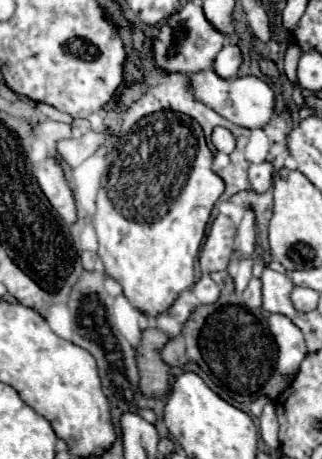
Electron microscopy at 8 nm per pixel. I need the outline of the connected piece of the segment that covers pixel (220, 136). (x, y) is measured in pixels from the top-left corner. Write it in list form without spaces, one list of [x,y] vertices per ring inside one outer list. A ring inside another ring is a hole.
[[[214,127],[212,143],[220,153],[232,153],[234,147],[236,147],[236,139],[226,127]]]

